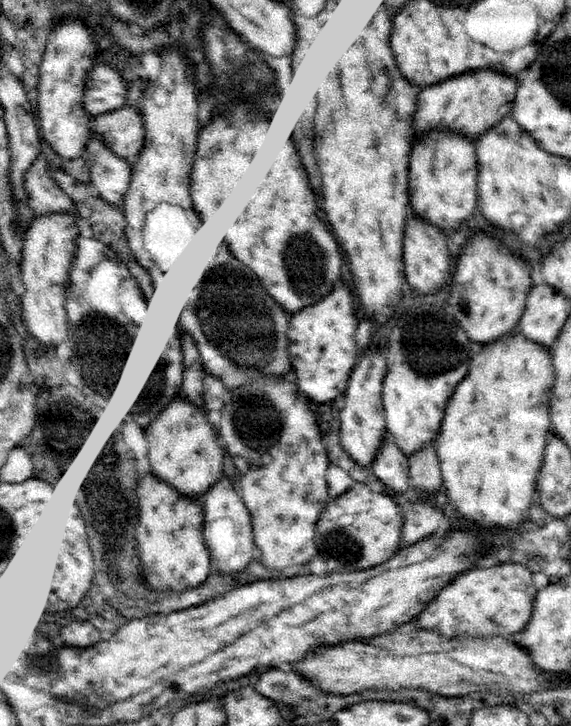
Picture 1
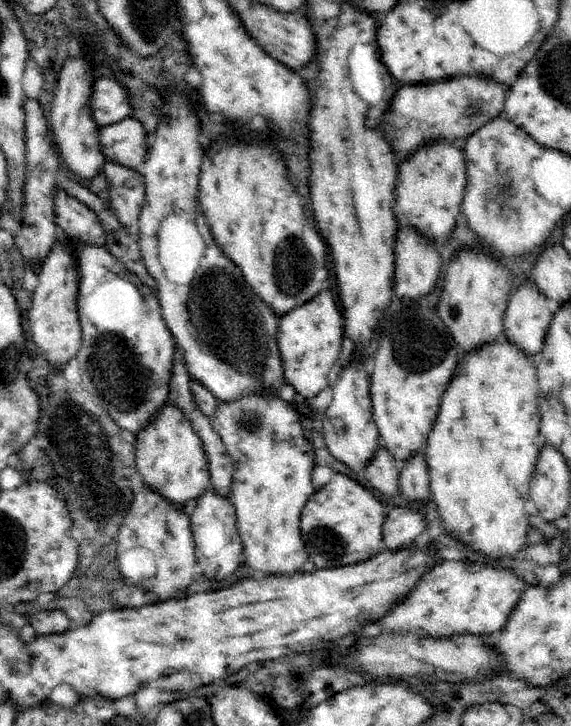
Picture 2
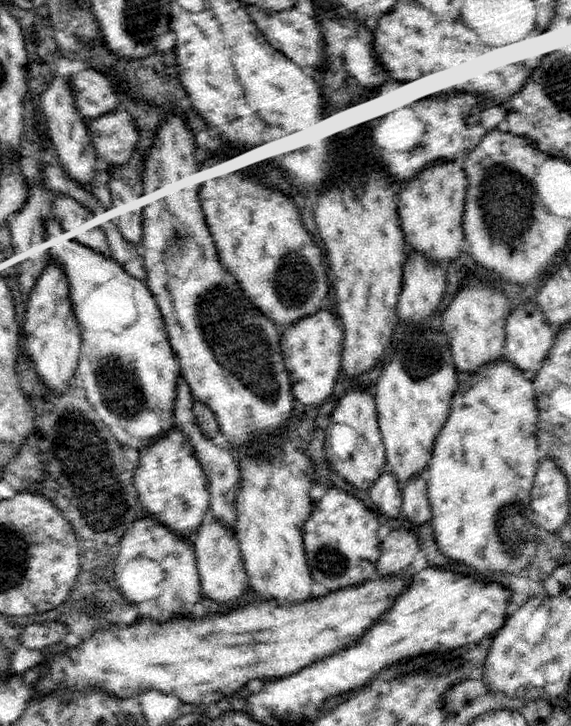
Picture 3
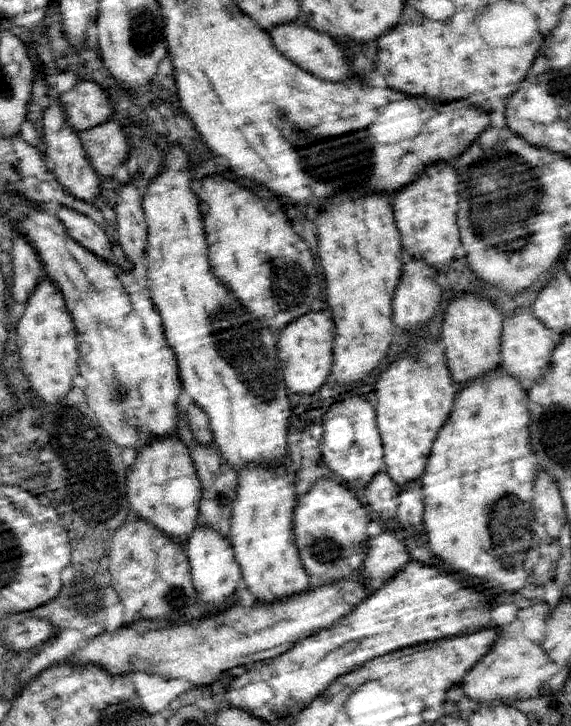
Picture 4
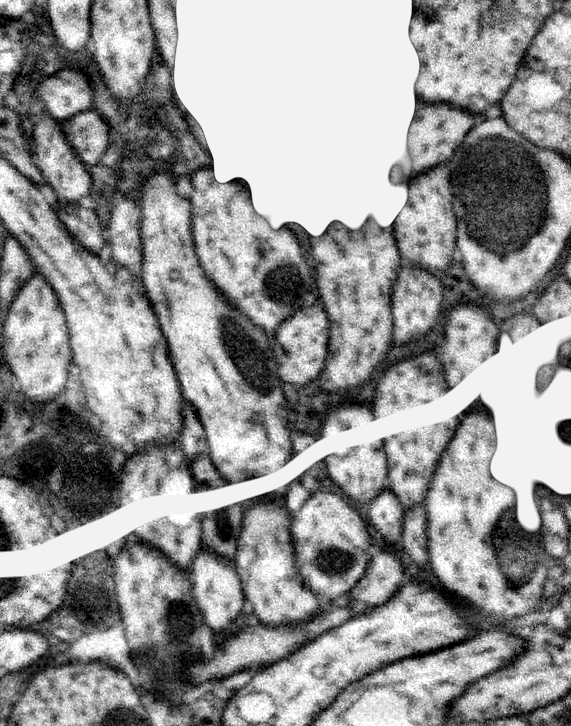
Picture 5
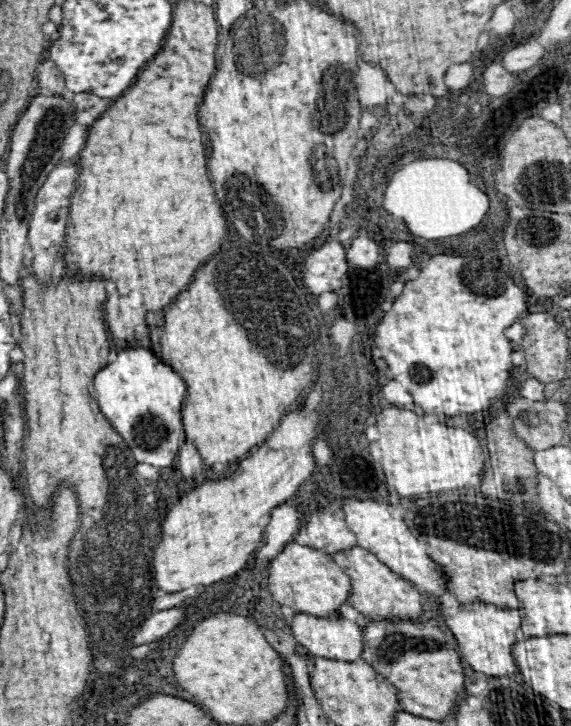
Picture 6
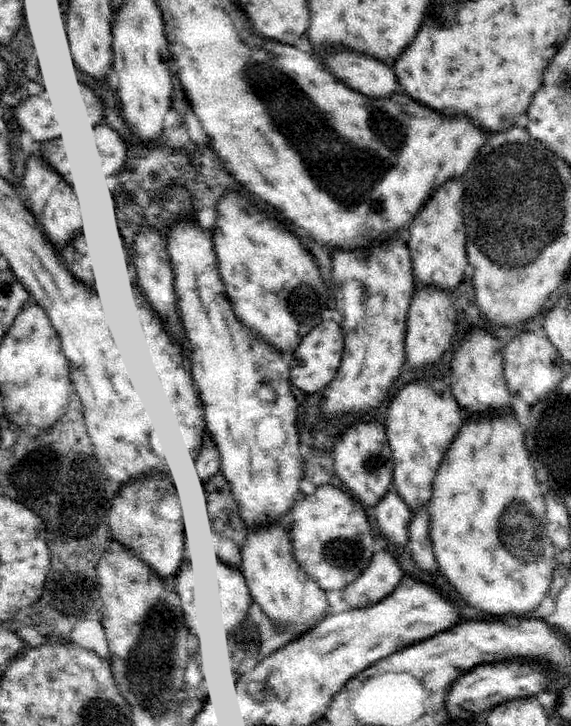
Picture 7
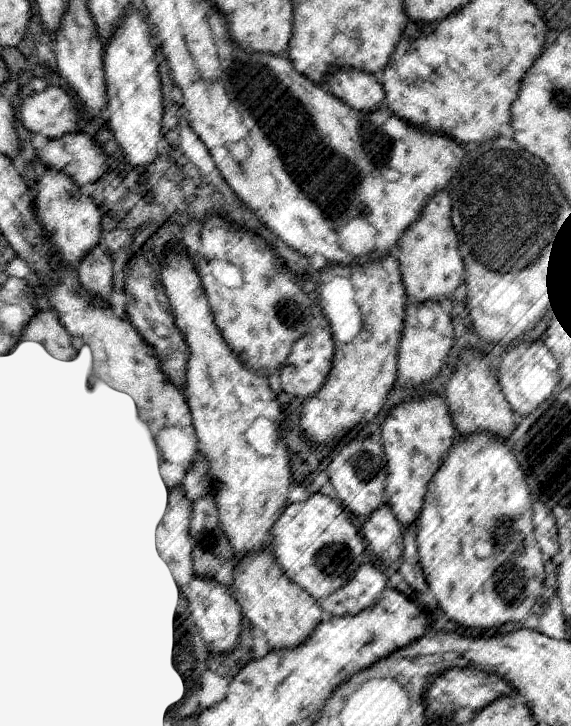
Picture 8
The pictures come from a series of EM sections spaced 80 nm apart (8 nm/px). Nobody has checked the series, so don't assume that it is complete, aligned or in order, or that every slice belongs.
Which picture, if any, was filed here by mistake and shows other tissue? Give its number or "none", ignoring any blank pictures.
6

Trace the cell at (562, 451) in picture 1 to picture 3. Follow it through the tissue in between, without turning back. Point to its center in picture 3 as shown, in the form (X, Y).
(553, 511)

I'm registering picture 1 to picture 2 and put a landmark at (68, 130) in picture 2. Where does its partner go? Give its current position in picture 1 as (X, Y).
(49, 119)

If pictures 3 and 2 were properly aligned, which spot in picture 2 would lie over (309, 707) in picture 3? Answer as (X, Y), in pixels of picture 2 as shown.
(302, 689)

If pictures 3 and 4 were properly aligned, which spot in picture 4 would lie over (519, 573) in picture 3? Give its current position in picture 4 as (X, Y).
(518, 571)

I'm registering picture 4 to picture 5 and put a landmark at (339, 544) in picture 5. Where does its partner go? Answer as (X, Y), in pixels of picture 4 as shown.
(335, 536)

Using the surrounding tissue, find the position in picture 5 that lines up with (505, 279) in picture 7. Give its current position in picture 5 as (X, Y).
(498, 273)

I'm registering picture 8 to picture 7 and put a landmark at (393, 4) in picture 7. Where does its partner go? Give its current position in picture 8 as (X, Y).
(375, 9)

